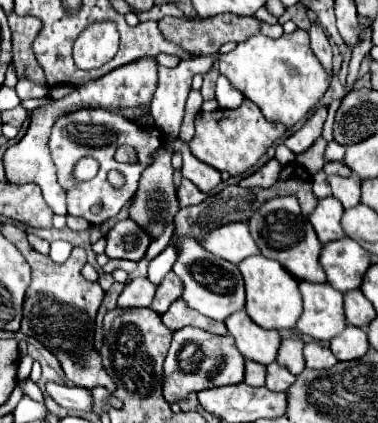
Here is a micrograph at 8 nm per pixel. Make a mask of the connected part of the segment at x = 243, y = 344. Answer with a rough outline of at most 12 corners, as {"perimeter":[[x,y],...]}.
{"perimeter":[[245,311],[225,321],[245,359],[269,365],[281,335],[251,321]]}

